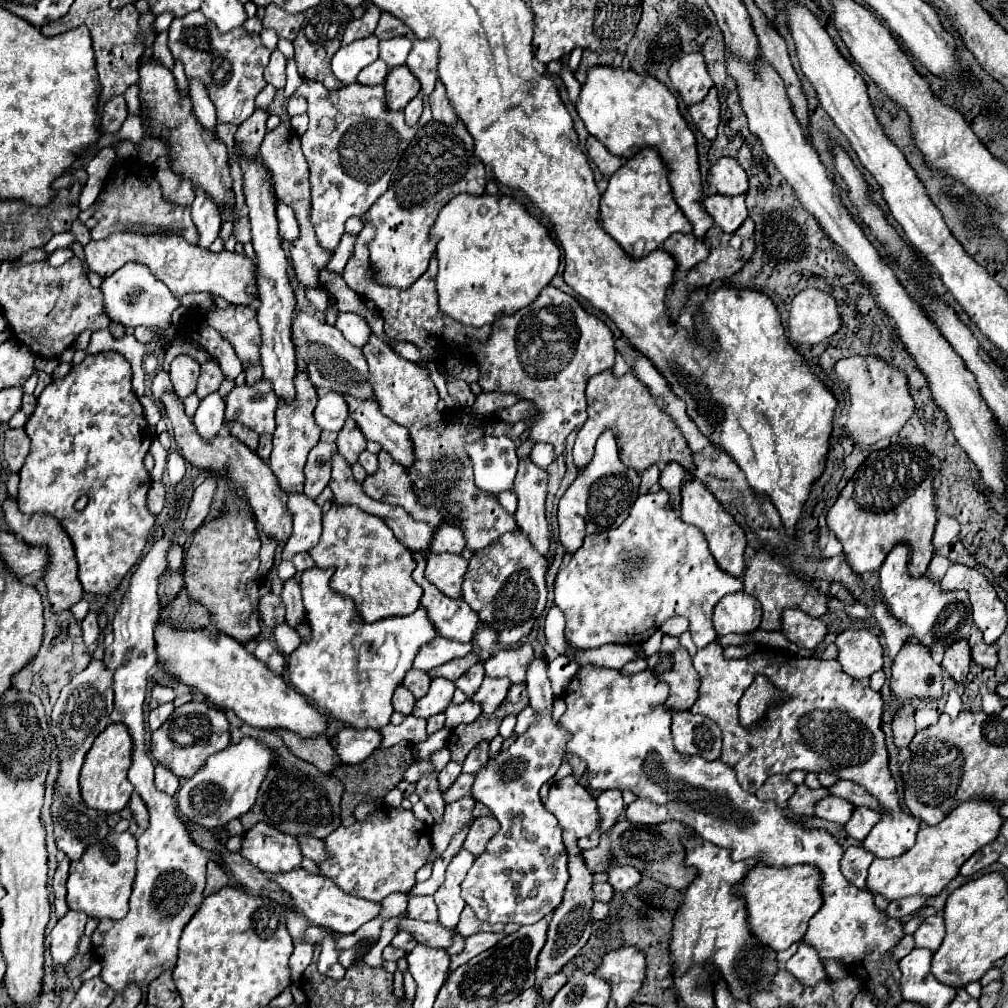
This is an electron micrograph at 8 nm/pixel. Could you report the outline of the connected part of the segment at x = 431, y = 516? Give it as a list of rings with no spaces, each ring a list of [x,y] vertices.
[[[388,451],[378,453],[378,469],[372,475],[366,475],[362,489],[368,497],[388,503],[388,505],[400,505],[404,507],[414,519],[420,519],[428,523],[430,527],[438,527],[442,523],[442,517],[436,515],[436,509],[424,509],[418,505],[416,495],[412,491],[412,483],[400,463],[396,463]]]

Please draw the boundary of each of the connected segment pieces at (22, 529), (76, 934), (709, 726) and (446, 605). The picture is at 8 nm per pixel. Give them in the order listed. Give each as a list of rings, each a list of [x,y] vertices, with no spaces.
[[[6,499],[2,509],[4,509],[4,517],[6,517],[6,523],[8,523],[10,531],[14,531],[18,537],[22,537],[30,547],[46,545],[46,549],[48,549],[50,561],[48,561],[48,565],[44,569],[42,579],[44,579],[46,589],[48,589],[52,611],[62,613],[62,611],[70,609],[72,605],[76,605],[84,597],[84,589],[82,589],[82,585],[78,581],[78,565],[76,565],[72,541],[66,535],[66,531],[60,527],[60,523],[50,515],[24,515],[18,509],[16,501],[12,501],[12,499]]]
[[[68,911],[52,929],[50,951],[56,965],[66,965],[76,953],[88,917],[82,911]]]
[[[676,711],[672,715],[674,747],[682,755],[700,755],[708,761],[720,757],[722,731],[706,715],[692,715],[692,711]]]
[[[412,551],[412,555],[414,555],[414,561],[418,563],[412,577],[424,589],[420,605],[428,611],[428,619],[432,619],[436,633],[444,639],[458,639],[460,643],[472,641],[476,627],[480,623],[478,613],[472,611],[462,599],[448,599],[430,581],[426,581],[424,579],[424,567],[426,567],[424,553]]]

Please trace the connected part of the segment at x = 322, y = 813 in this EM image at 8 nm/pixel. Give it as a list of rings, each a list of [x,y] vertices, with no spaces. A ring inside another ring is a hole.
[[[228,711],[228,721],[232,725],[230,727],[232,729],[232,743],[238,743],[242,737],[248,735],[248,737],[260,739],[264,745],[278,751],[274,767],[272,767],[272,781],[262,783],[252,811],[248,811],[240,817],[240,823],[244,825],[246,831],[260,821],[264,821],[272,827],[276,827],[284,821],[294,821],[294,823],[300,823],[300,827],[280,829],[280,831],[284,831],[284,833],[294,831],[294,835],[306,833],[306,835],[314,835],[318,839],[324,839],[324,837],[328,837],[328,833],[332,833],[336,827],[340,827],[340,797],[342,797],[344,787],[336,777],[324,775],[312,763],[306,763],[306,761],[298,759],[296,755],[292,755],[290,749],[282,743],[282,739],[278,735],[272,735],[272,731],[248,727],[232,711]]]

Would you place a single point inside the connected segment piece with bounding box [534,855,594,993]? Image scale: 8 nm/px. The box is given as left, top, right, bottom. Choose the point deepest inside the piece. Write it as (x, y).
(569, 930)

